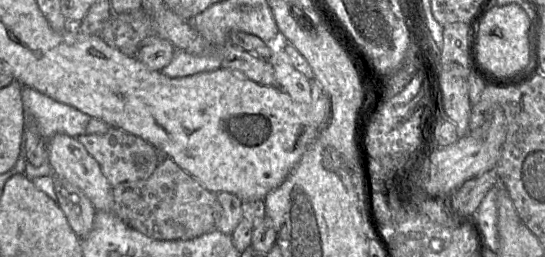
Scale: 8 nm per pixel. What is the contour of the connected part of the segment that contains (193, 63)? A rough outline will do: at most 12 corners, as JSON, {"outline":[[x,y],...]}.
{"outline":[[176,50],[161,72],[186,77],[222,67],[220,58]]}

